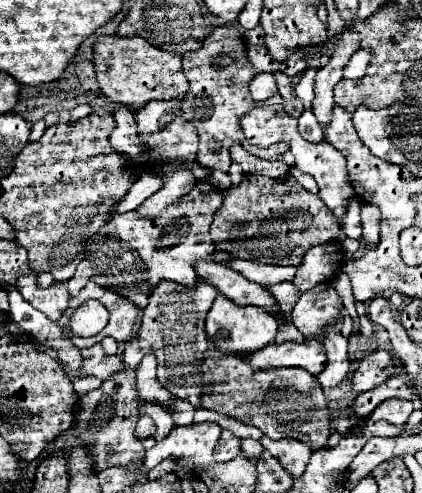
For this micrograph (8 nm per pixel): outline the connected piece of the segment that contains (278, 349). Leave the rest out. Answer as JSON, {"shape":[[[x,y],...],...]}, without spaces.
{"shape":[[[307,339],[305,343],[269,343],[261,351],[241,355],[241,359],[253,369],[269,367],[301,367],[313,375],[319,375],[325,367],[325,349],[317,339]]]}

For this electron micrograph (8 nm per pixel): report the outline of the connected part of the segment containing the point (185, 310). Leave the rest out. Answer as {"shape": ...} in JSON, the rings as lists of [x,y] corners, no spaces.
{"shape":[[[173,281],[159,283],[159,287],[153,289],[149,305],[143,311],[143,327],[125,345],[125,367],[135,369],[145,353],[153,353],[159,359],[157,377],[161,385],[169,389],[175,397],[187,399],[193,407],[201,407],[201,397],[205,393],[201,365],[205,361],[205,349],[209,349],[205,335],[205,313],[209,311],[217,295],[217,287],[205,281],[201,281],[197,287],[187,287]]]}

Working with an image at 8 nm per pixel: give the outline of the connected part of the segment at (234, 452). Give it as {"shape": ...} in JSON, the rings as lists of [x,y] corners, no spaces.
{"shape":[[[223,431],[221,433],[221,445],[215,447],[215,459],[217,461],[229,461],[233,457],[237,457],[239,451],[239,437],[235,437],[231,431]]]}

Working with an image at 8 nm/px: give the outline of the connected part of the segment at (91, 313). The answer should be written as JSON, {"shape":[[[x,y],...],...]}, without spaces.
{"shape":[[[95,299],[85,301],[81,307],[77,307],[69,319],[69,329],[73,335],[79,337],[93,337],[97,335],[109,321],[109,313],[101,303]]]}

